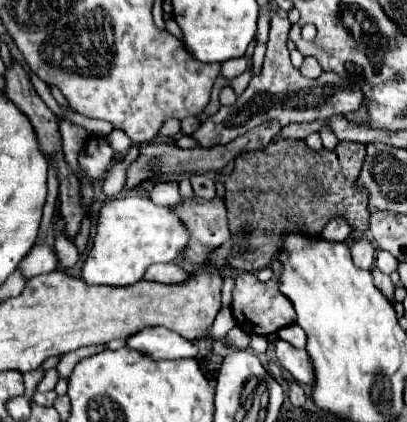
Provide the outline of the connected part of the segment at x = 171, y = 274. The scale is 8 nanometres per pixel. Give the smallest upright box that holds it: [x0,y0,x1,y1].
[145,263,189,283]

